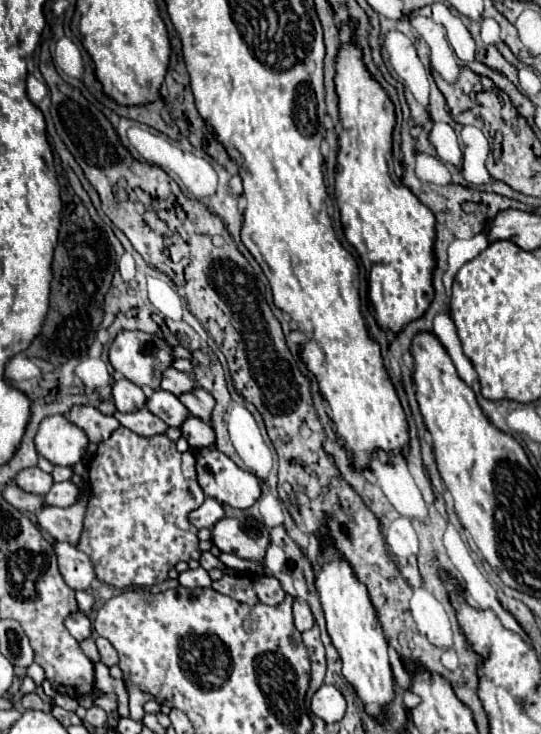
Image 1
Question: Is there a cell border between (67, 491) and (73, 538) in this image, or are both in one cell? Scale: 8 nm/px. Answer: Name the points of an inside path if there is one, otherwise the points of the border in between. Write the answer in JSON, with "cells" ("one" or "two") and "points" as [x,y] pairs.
{"cells":"two","points":[[45,504],[47,504],[48,506],[52,505],[55,507],[62,508],[72,507],[74,504],[78,504],[78,500],[81,496],[81,493]]}

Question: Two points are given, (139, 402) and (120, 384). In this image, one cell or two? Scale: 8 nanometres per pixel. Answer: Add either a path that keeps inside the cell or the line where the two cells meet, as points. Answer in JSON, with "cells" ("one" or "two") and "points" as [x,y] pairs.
{"cells":"one","points":[[139,400]]}

